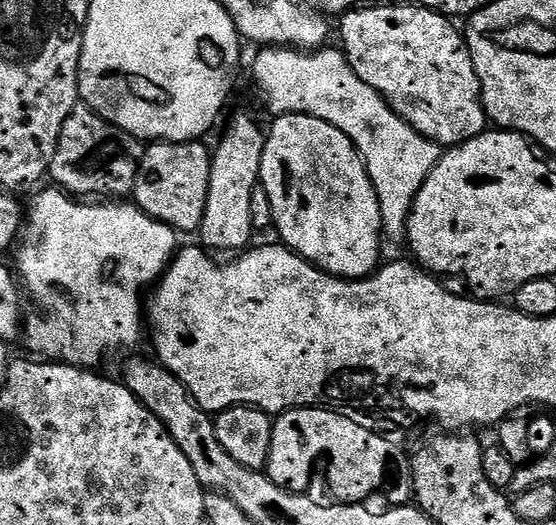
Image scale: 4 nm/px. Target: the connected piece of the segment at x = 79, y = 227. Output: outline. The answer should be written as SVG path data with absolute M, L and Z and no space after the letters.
M50 188L51 190L43 190L35 198L35 203L31 206L31 219L26 219L25 229L21 234L21 241L18 243L19 250L19 270L17 266L17 274L21 279L22 289L25 291L26 297L29 299L30 310L25 318L25 342L27 338L27 346L32 350L32 355L38 356L43 360L53 362L62 362L69 366L77 366L80 368L99 368L103 362L103 357L110 350L131 350L143 338L143 330L145 334L145 294L143 298L143 289L154 287L159 279L171 264L171 259L177 253L177 245L175 246L176 231L164 222L158 222L150 218L144 210L132 204L127 200L76 200L72 195L64 194L58 188Z

